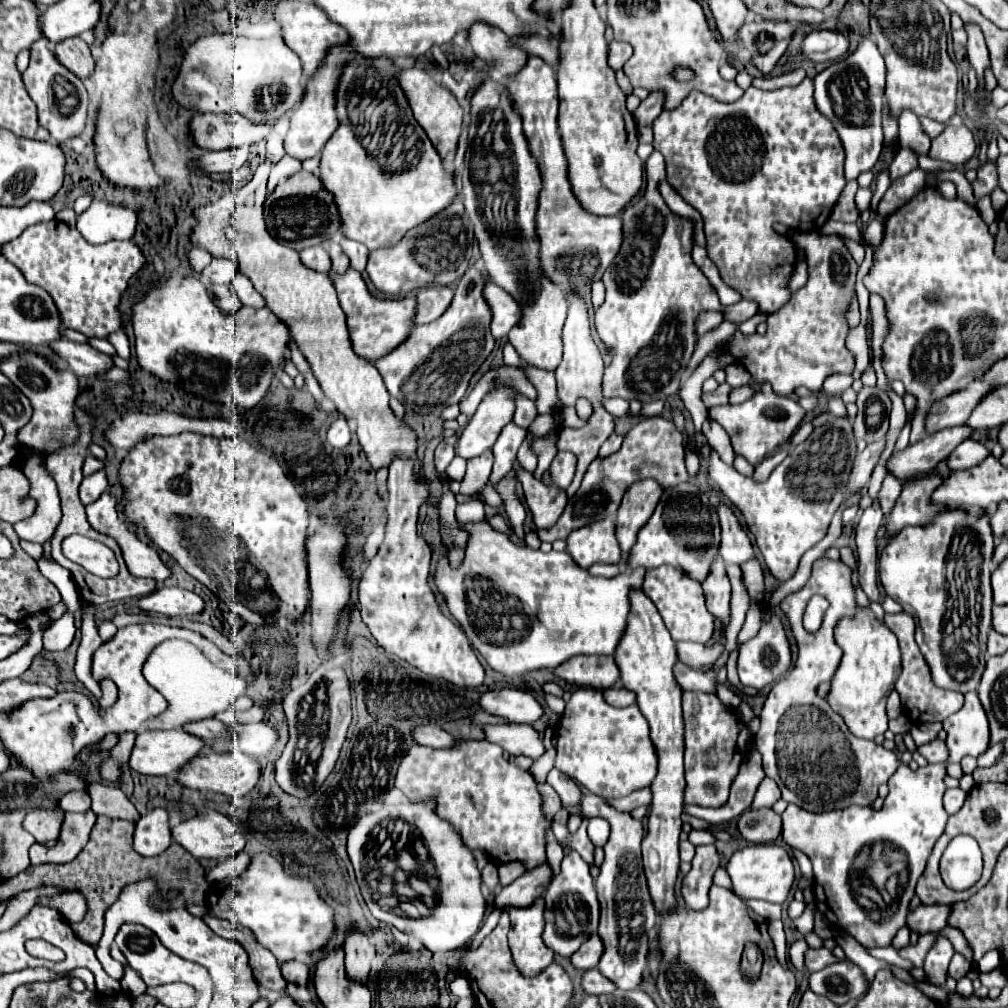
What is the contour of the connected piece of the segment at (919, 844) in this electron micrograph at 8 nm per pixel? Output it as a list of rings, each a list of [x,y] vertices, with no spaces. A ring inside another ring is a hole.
[[[902,764],[894,772],[894,776],[888,780],[888,782],[896,782],[896,788],[890,786],[890,792],[884,800],[882,810],[874,810],[874,808],[868,808],[868,806],[848,806],[844,810],[814,814],[814,812],[802,810],[796,804],[788,804],[786,812],[782,814],[782,824],[784,824],[782,836],[784,836],[786,844],[804,852],[812,862],[814,892],[822,896],[822,900],[820,900],[822,910],[820,912],[828,918],[828,922],[832,922],[836,926],[842,926],[850,936],[854,936],[866,948],[870,948],[870,946],[890,946],[896,932],[906,924],[908,906],[910,906],[910,900],[914,896],[916,882],[924,872],[924,866],[926,866],[926,860],[928,860],[928,856],[934,848],[934,842],[940,838],[940,834],[946,826],[948,814],[942,806],[942,796],[944,796],[944,790],[946,790],[944,776],[946,776],[946,764],[928,764],[926,768],[918,768],[918,770],[912,770],[906,764]],[[890,842],[894,846],[894,852],[900,854],[900,860],[896,860],[896,862],[902,862],[902,872],[896,872],[896,886],[890,890],[890,896],[882,896],[880,904],[878,902],[864,904],[864,900],[860,898],[860,892],[858,892],[858,898],[856,898],[854,888],[850,884],[850,878],[854,874],[856,858],[866,848],[868,848],[868,854],[870,854],[870,848],[874,844],[890,844]]]

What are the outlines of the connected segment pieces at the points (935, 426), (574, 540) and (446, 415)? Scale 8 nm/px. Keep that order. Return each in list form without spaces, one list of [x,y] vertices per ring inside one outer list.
[[[976,380],[966,390],[956,392],[952,396],[940,400],[938,404],[934,404],[926,418],[928,434],[938,432],[942,428],[966,424],[966,420],[970,418],[970,412],[974,410],[974,404],[978,404],[978,400],[982,400],[982,396],[986,396],[986,392],[990,392],[990,388],[996,388],[996,384],[986,384],[982,380],[980,382]]]
[[[614,518],[598,520],[574,530],[568,536],[568,552],[582,566],[590,568],[596,562],[618,564],[622,558],[620,544],[616,540]]]
[[[458,404],[447,406],[441,413],[441,419],[444,421],[444,429],[448,427],[449,429],[457,431],[459,429],[459,424],[456,418],[459,414],[460,409]]]

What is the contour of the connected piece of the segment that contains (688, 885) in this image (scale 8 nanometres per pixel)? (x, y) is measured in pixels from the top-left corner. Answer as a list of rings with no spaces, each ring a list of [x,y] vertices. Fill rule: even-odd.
[[[696,846],[696,856],[692,860],[692,870],[682,880],[682,898],[688,908],[704,910],[708,900],[708,890],[712,886],[712,876],[718,862],[718,852],[714,846]]]

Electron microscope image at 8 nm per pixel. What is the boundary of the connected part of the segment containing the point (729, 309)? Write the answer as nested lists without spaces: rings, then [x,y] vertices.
[[[742,300],[742,302],[736,302],[732,306],[722,306],[720,310],[724,312],[726,320],[730,320],[730,322],[734,322],[738,326],[744,320],[752,318],[758,312],[758,306],[754,302],[750,302],[750,300]]]

